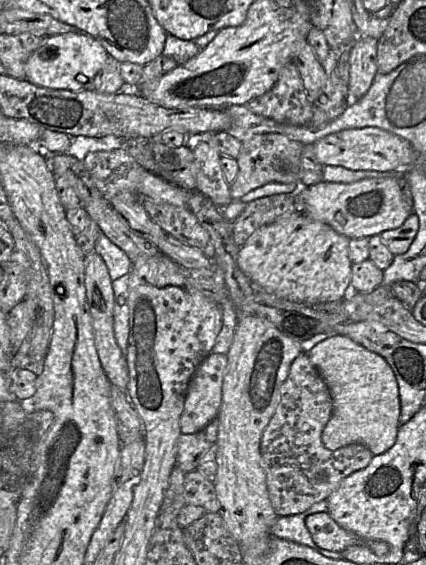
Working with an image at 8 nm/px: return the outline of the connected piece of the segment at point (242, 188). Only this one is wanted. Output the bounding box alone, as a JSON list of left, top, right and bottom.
[230,133,302,200]

